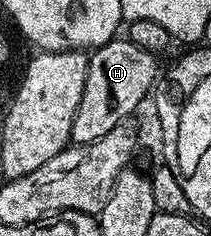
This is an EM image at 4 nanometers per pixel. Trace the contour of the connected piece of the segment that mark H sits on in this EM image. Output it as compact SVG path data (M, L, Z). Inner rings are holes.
M113 38L95 49L88 57L86 86L82 90L82 102L78 102L78 114L74 114L72 127L73 145L89 144L102 134L110 134L114 126L125 123L128 116L144 99L149 99L158 79L157 57L151 52L134 46L127 38Z

